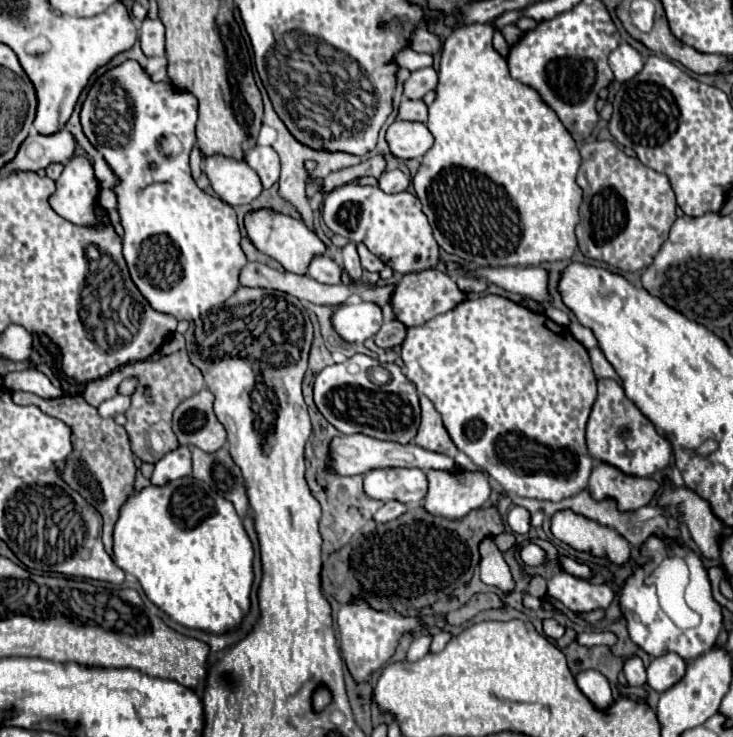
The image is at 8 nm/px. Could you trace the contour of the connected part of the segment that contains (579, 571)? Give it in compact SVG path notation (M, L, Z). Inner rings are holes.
M559 554L559 568L561 568L563 572L579 578L579 580L591 580L591 578L595 576L595 572L593 572L593 568L591 568L589 564L579 562L579 560L575 560L575 558L569 558L569 556L565 556L565 554Z

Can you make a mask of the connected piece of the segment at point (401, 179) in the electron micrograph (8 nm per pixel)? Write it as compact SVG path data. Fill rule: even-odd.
M387 170L381 174L379 178L379 188L383 192L389 192L389 194L395 194L395 192L403 192L407 186L409 186L409 176L403 174L401 170Z

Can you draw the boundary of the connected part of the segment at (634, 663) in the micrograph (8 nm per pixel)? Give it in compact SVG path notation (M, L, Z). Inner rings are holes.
M631 656L625 660L623 664L623 674L627 678L627 682L631 686L643 686L647 682L647 674L645 674L645 666L641 662L639 656Z

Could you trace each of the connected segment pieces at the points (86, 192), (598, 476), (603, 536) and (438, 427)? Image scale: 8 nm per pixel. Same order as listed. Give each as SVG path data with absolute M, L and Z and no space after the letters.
M75 158L65 164L57 178L57 192L51 196L51 206L57 214L73 224L93 224L93 202L99 194L99 182L91 164L85 158Z
M603 462L593 468L589 480L591 496L597 500L615 498L619 510L639 510L655 498L659 488L661 484L653 478L627 476L619 468Z
M571 510L557 512L551 518L551 532L555 538L571 544L573 548L605 556L613 564L621 566L629 558L629 542L623 536L593 520L585 520Z
M421 396L421 426L415 436L415 444L451 458L459 454L451 436L447 436L447 428L443 428L443 420L439 420L439 412L435 412L435 406L425 396Z

